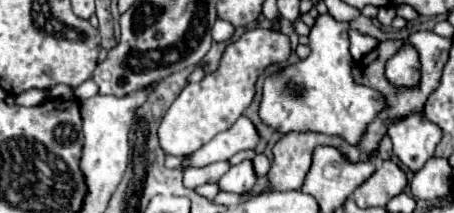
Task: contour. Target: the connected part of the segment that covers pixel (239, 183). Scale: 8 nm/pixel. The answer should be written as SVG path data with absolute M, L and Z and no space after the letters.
M243 160L237 166L231 166L231 170L219 180L219 190L223 192L245 192L251 190L257 182L257 174L253 170L251 160Z

